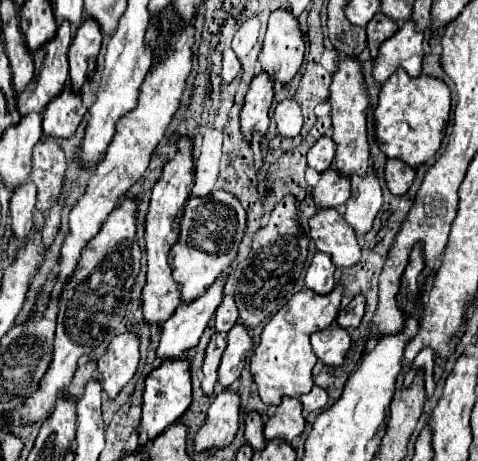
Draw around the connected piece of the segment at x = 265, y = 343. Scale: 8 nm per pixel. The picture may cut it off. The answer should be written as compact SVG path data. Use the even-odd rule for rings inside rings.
M317 252L305 276L305 286L311 290L301 290L293 294L291 300L263 328L261 342L257 344L251 356L251 374L259 388L259 396L265 404L277 406L281 404L283 396L301 396L313 388L311 370L317 362L317 356L313 354L309 338L313 332L329 328L341 308L343 284L335 286L333 272L335 264L331 262L331 256Z

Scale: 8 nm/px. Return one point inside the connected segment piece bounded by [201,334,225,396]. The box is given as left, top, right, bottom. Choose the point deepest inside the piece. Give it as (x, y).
(215, 349)

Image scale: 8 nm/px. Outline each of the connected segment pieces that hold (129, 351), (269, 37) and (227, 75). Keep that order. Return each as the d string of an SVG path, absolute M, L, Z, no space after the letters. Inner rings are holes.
M125 332L111 340L107 352L97 362L99 382L107 398L115 398L121 388L135 376L139 364L139 340L135 334Z
M275 10L269 16L269 28L259 54L263 70L277 82L289 82L301 68L305 52L299 20L291 10Z
M225 48L225 50L223 50L223 74L221 74L223 82L225 82L225 84L233 82L235 76L239 74L239 70L241 70L239 58L235 56L235 52L233 52L231 48Z

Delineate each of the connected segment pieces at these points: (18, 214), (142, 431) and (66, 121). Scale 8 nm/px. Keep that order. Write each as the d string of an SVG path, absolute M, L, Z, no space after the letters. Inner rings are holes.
M25 182L21 190L15 190L11 196L11 224L13 224L13 234L17 238L27 238L33 230L33 208L37 200L37 188L33 182Z
M187 358L163 360L145 380L143 394L143 416L139 426L139 444L161 434L169 424L173 424L191 404L191 362Z
M69 86L43 112L43 132L51 138L69 138L83 120L87 108L81 104L81 94L73 94Z

